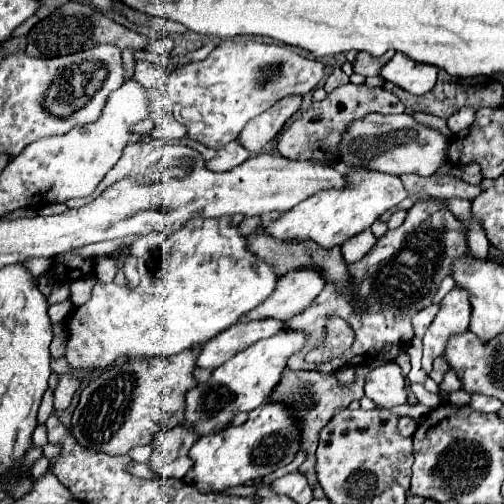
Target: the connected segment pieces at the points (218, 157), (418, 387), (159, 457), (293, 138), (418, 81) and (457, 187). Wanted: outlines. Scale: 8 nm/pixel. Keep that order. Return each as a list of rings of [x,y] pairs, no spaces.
[[[187,141],[187,145],[197,149],[203,155],[203,159],[205,159],[205,167],[209,171],[215,171],[215,173],[229,171],[229,169],[241,165],[249,157],[249,151],[243,149],[241,145],[237,145],[237,141],[231,141],[229,145],[221,147],[219,151],[203,147],[201,143],[195,143],[195,141]]]
[[[411,384],[412,392],[417,397],[418,403],[425,405],[431,409],[436,408],[440,404],[439,394],[428,392],[421,384]]]
[[[173,427],[161,431],[153,439],[153,455],[149,459],[151,469],[159,479],[181,479],[189,469],[189,449],[197,441],[197,435],[185,427]]]
[[[341,85],[331,91],[321,103],[311,103],[307,111],[301,113],[291,125],[287,125],[277,137],[277,151],[285,159],[297,161],[315,161],[315,163],[329,163],[339,157],[339,141],[349,125],[357,119],[363,119],[369,113],[403,113],[405,105],[389,91],[381,87],[367,87],[367,85]]]
[[[395,53],[393,59],[379,71],[379,77],[395,83],[397,87],[413,95],[423,95],[433,89],[435,79],[437,79],[437,67],[417,63],[409,59],[407,55]]]
[[[403,175],[401,181],[411,193],[421,193],[431,197],[461,197],[473,201],[481,193],[479,185],[469,185],[451,175],[431,175],[431,177]]]

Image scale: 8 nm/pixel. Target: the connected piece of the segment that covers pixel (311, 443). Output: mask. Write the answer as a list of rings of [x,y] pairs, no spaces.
[[[373,359],[373,361],[369,361],[369,363],[361,365],[361,367],[355,367],[355,381],[353,381],[353,385],[349,385],[349,387],[341,385],[341,383],[337,381],[335,373],[319,373],[319,371],[291,371],[291,369],[285,369],[285,371],[283,371],[283,375],[281,375],[281,381],[279,381],[279,383],[277,383],[277,387],[273,389],[273,395],[269,397],[269,401],[285,403],[285,405],[291,409],[293,419],[297,421],[297,425],[301,425],[301,451],[305,451],[305,453],[307,453],[307,457],[305,457],[305,461],[301,463],[299,471],[307,477],[309,485],[311,485],[311,489],[313,489],[315,499],[323,499],[323,497],[325,497],[325,493],[323,493],[321,485],[317,485],[317,477],[315,477],[315,449],[317,449],[319,431],[323,429],[323,425],[325,425],[325,423],[327,423],[327,421],[329,421],[329,419],[331,419],[339,409],[345,409],[353,399],[361,399],[361,397],[363,397],[363,383],[365,383],[365,375],[367,375],[373,367],[377,367],[379,363],[383,363],[383,361]]]

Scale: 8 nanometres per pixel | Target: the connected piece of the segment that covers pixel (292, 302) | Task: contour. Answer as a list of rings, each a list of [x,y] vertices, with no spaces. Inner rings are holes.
[[[297,269],[277,279],[275,291],[261,303],[257,309],[245,313],[239,321],[255,321],[255,319],[279,319],[289,321],[301,309],[305,309],[317,293],[325,287],[325,279],[317,269]]]

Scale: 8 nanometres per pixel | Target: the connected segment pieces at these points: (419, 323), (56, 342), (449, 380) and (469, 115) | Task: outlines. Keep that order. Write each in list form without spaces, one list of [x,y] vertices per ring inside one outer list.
[[[429,305],[429,307],[421,309],[421,313],[417,313],[417,315],[413,317],[413,327],[415,327],[415,335],[417,335],[417,337],[423,337],[423,333],[425,333],[427,327],[429,327],[429,323],[431,323],[433,317],[437,315],[437,311],[439,311],[439,305]]]
[[[57,323],[53,325],[53,341],[51,341],[51,357],[59,359],[65,355],[65,345],[67,345],[67,333],[65,333],[65,325]]]
[[[449,371],[449,373],[445,375],[445,379],[441,381],[439,389],[441,389],[441,403],[447,403],[447,397],[449,397],[449,393],[453,393],[453,391],[461,389],[461,383],[457,383],[457,377],[455,377],[455,373],[453,373],[453,371]]]
[[[463,107],[447,123],[449,123],[449,129],[457,135],[457,133],[469,129],[469,125],[473,125],[473,119],[475,119],[475,111],[469,107]]]

